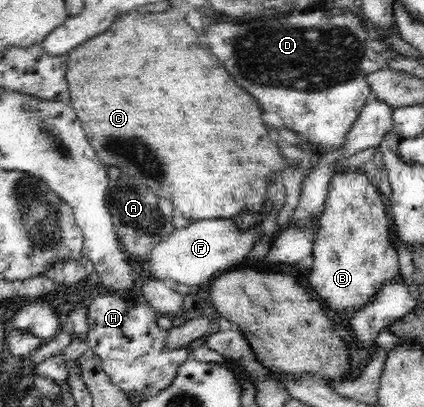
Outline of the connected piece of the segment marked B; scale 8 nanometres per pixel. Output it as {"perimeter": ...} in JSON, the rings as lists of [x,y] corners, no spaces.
{"perimeter":[[[358,171],[338,172],[331,175],[330,183],[319,220],[318,235],[312,245],[313,264],[308,281],[312,289],[336,313],[358,312],[363,309],[387,283],[400,276],[398,253],[392,233],[392,221],[387,206],[368,177]]]}

